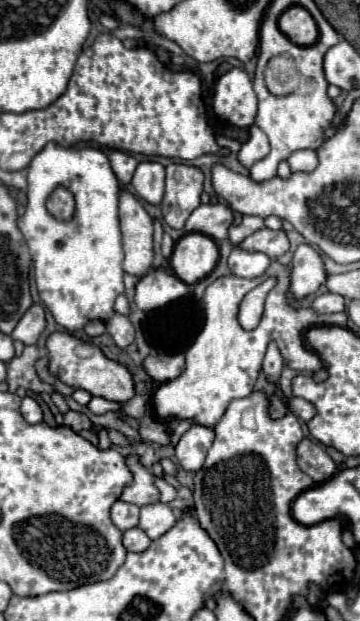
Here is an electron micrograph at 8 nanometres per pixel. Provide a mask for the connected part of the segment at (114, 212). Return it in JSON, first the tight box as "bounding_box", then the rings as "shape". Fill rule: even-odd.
{"bounding_box":[16,142,124,332],"shape":[[[50,142],[32,158],[28,166],[28,202],[22,220],[18,220],[16,224],[24,234],[24,240],[32,256],[38,294],[44,306],[52,312],[56,324],[64,326],[66,330],[72,332],[82,330],[92,320],[108,322],[116,314],[114,312],[116,296],[124,292],[124,282],[122,282],[124,254],[122,254],[122,240],[118,226],[118,196],[120,196],[120,182],[112,172],[106,154],[96,148],[70,150]],[[58,186],[64,186],[74,194],[74,200],[78,204],[78,220],[62,222],[56,220],[52,214],[48,214],[46,200],[50,192],[54,192]]]}

